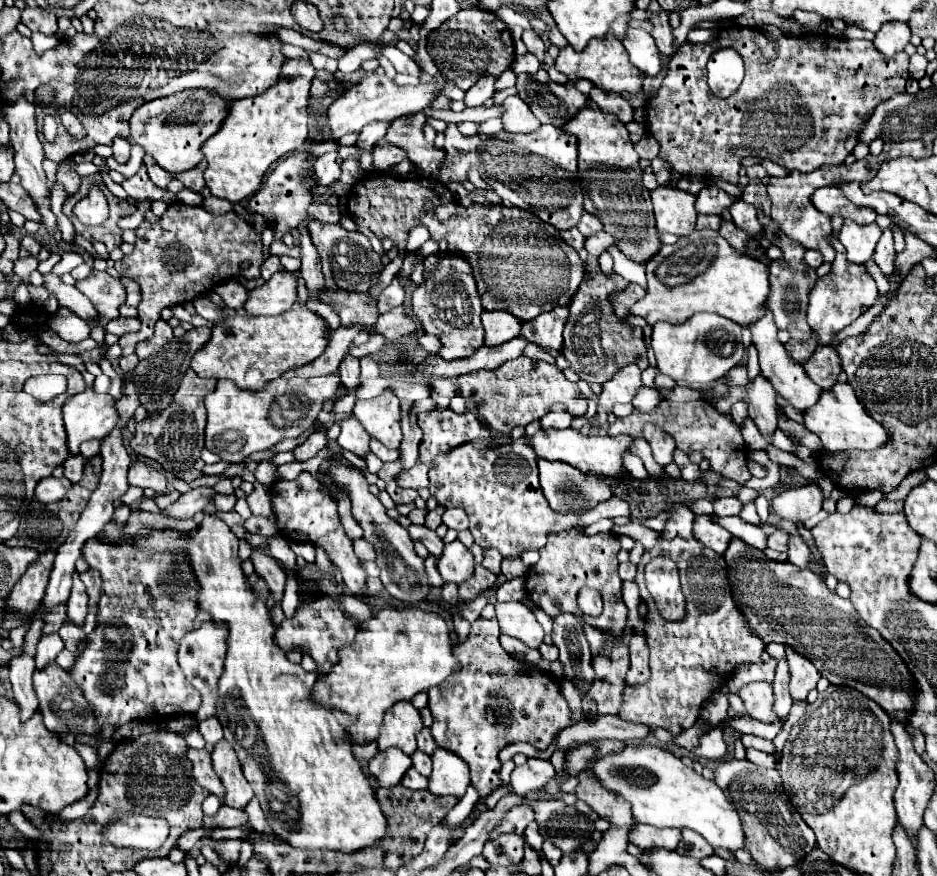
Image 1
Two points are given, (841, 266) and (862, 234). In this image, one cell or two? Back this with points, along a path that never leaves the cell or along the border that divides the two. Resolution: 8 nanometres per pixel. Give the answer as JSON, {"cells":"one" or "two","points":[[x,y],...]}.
{"cells":"two","points":[[836,236],[837,239],[844,245],[844,250],[846,250],[846,258],[849,261],[851,261],[851,263],[856,263],[857,265],[864,265]]}

